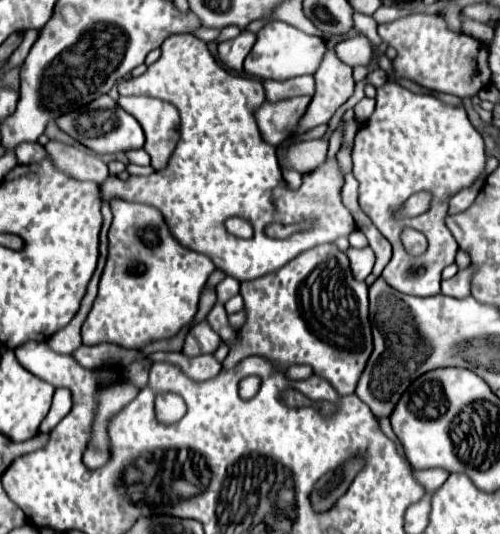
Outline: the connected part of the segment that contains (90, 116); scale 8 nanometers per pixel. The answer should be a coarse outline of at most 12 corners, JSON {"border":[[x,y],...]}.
{"border":[[108,94],[56,120],[94,150],[144,146],[134,116]]}

